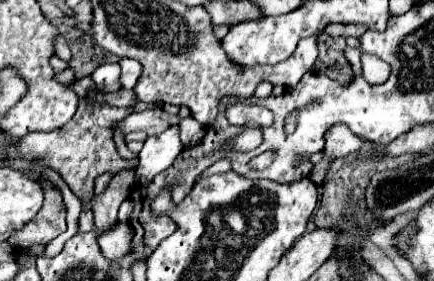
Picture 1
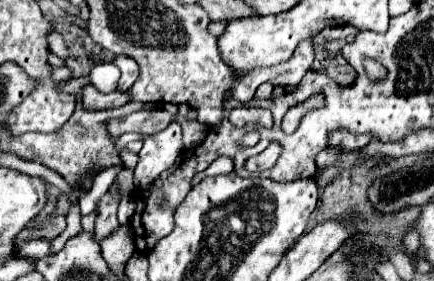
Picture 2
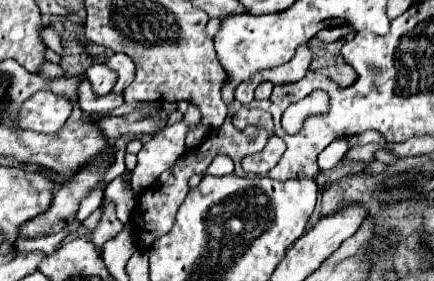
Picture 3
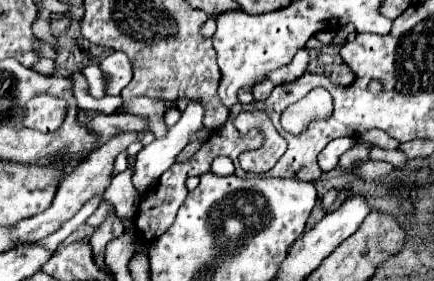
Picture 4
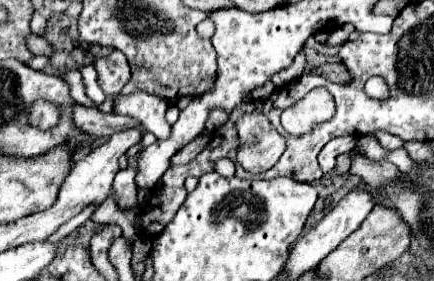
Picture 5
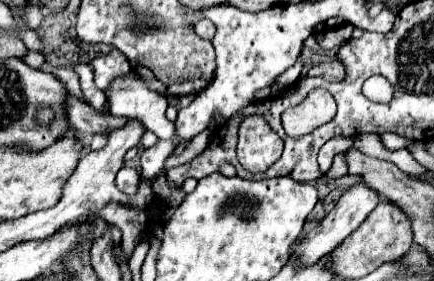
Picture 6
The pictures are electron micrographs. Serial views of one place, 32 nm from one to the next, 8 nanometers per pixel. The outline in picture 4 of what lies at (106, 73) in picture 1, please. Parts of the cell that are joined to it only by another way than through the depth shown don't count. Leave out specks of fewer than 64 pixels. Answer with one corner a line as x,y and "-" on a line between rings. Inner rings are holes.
92,64
84,68
84,76
90,84
90,94
94,98
104,98
106,96
106,74
102,72
102,68
98,64

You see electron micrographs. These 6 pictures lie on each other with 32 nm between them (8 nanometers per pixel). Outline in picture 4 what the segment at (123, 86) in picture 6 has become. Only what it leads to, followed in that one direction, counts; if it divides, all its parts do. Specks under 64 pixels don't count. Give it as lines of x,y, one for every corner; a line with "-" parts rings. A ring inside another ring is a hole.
136,98
132,102
124,102
124,108
128,114
136,114
142,120
148,120
150,130
154,136
164,136
166,124
164,124
164,102
152,100
152,98

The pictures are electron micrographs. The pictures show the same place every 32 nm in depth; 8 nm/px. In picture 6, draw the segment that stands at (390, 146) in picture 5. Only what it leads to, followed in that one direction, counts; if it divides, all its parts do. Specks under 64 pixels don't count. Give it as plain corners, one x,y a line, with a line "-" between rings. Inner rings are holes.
382,132
378,134
382,144
388,148
388,150
398,150
398,148
406,148
412,140
404,140
402,136
396,136
396,134
388,134
388,132

